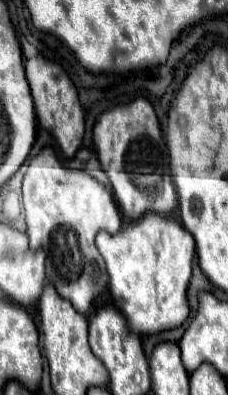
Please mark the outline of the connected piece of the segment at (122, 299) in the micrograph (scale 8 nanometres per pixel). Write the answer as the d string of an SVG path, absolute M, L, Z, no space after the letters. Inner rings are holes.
M147 213L119 233L97 235L97 249L109 271L109 293L135 335L155 335L179 327L189 315L187 287L191 281L195 239L177 221Z

